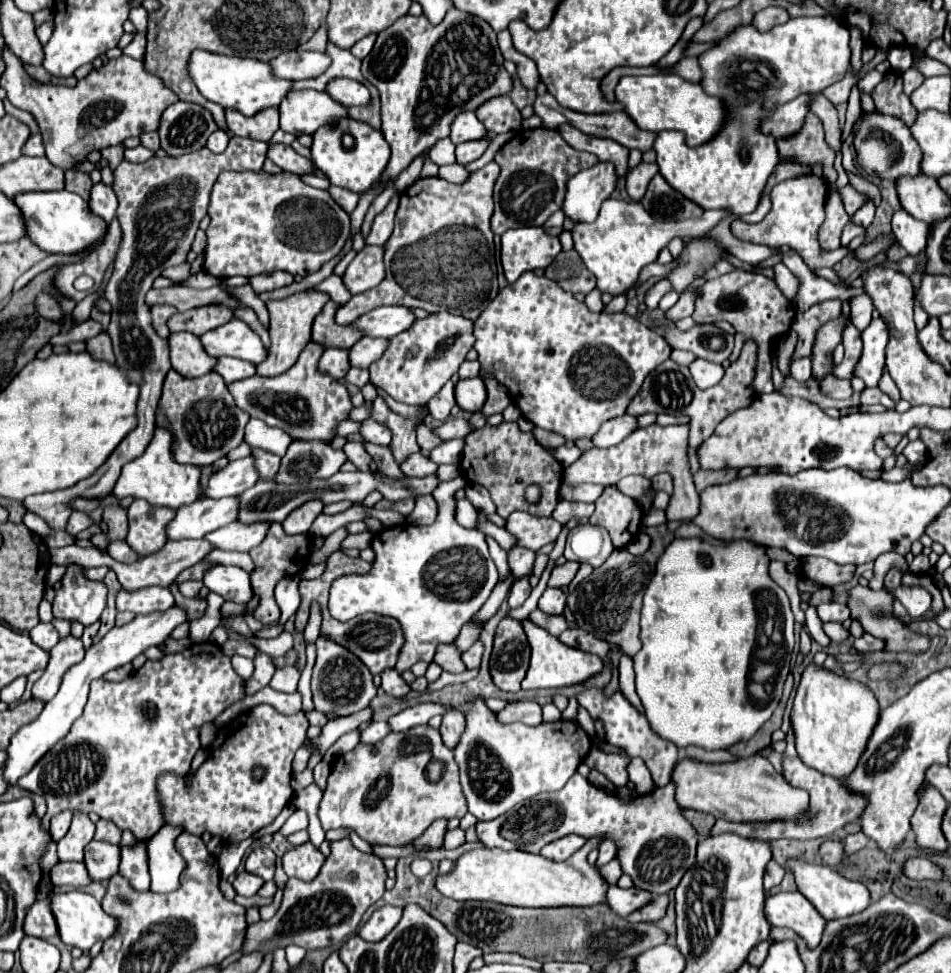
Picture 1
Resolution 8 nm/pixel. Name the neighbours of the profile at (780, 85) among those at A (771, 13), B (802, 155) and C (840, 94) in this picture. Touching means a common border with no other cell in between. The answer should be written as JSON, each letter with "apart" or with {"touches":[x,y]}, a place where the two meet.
{"A":{"touches":[770,28]},"B":{"touches":[777,150]},"C":{"touches":[835,81]}}

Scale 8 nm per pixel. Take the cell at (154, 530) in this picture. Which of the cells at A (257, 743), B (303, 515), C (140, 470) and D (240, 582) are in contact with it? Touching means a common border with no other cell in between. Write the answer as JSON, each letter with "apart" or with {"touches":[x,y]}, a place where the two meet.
{"A":"apart","B":"apart","C":{"touches":[155,505]},"D":"apart"}

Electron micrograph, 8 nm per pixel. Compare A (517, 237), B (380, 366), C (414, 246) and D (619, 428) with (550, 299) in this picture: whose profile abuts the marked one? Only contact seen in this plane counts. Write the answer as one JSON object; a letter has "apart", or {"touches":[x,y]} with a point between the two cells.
{"A":{"touches":[520,276]},"B":{"touches":[474,335]},"C":{"touches":[486,306]},"D":{"touches":[607,421]}}

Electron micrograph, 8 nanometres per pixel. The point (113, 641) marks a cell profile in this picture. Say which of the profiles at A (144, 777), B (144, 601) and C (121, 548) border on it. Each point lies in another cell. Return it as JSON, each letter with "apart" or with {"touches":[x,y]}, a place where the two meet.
{"A":{"touches":[67,733]},"B":{"touches":[156,611]},"C":"apart"}

